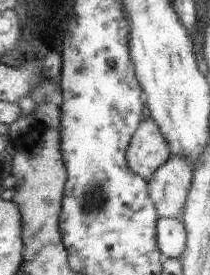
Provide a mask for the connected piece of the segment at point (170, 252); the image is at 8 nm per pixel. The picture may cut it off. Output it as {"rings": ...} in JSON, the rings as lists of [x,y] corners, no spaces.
{"rings":[[[160,218],[158,240],[165,258],[183,259],[188,246],[188,229],[184,220]]]}

